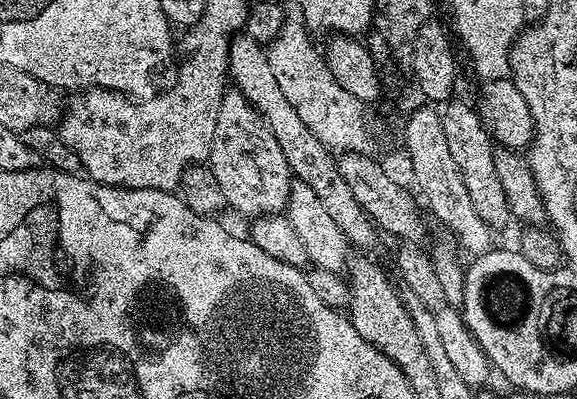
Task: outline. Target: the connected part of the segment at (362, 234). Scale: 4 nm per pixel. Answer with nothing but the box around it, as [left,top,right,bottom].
[227,35,377,249]

